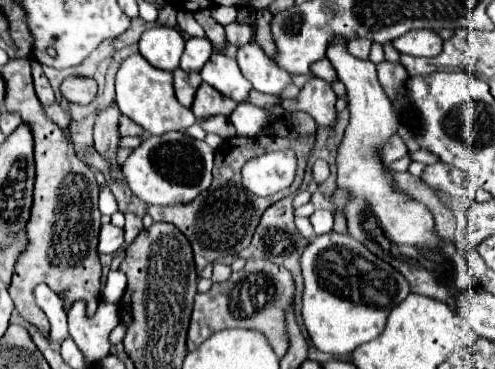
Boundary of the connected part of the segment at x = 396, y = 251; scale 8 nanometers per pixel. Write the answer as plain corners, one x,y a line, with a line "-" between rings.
347,40
331,44
327,58
337,70
339,80
347,86
351,120
345,130
345,138
337,154
337,186
351,190
353,202
347,204
347,226
349,234
365,244
375,256
387,260
395,270
403,272
411,292
429,296
449,304
459,312
457,296
479,286
477,278
469,270
467,260
455,254
449,242
439,240
433,230
431,212
405,194
397,192
389,174
385,174
379,160
379,148
397,132
397,122
391,110
391,102
377,80
377,68
371,60
359,60
347,52

